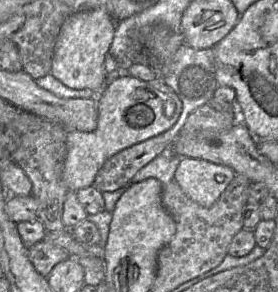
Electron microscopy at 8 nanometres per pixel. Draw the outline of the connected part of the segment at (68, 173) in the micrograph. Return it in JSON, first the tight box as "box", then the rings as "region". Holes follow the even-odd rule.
{"box":[62,71,182,191],"region":[[[121,71],[121,75],[107,83],[101,94],[96,96],[98,120],[97,127],[92,132],[81,132],[69,130],[67,134],[67,156],[64,162],[62,180],[69,191],[93,186],[96,174],[107,159],[116,153],[131,147],[137,143],[155,137],[174,126],[182,112],[182,102],[176,93],[164,83],[163,78],[153,81],[142,81],[127,75],[127,71]],[[137,88],[150,92],[147,99],[137,99],[135,91]]]}

